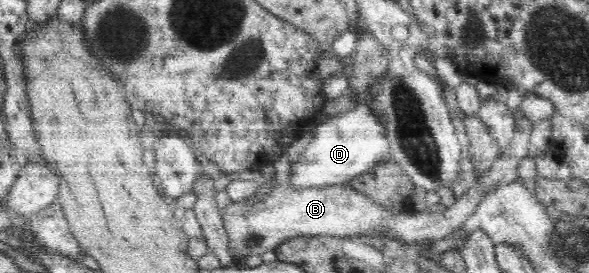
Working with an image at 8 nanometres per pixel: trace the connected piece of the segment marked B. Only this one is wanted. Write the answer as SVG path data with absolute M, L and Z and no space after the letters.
M526 116L515 121L515 132L507 150L493 161L491 168L480 180L476 180L468 192L448 208L430 209L425 212L394 213L375 203L370 197L352 188L350 184L332 184L317 188L294 189L289 185L291 163L286 153L273 161L275 169L274 187L270 194L258 204L227 203L220 209L229 247L234 257L262 255L274 250L283 242L299 236L354 238L361 236L396 238L404 244L430 244L454 235L457 229L474 214L482 197L500 184L519 177L520 161L528 156L532 120Z

